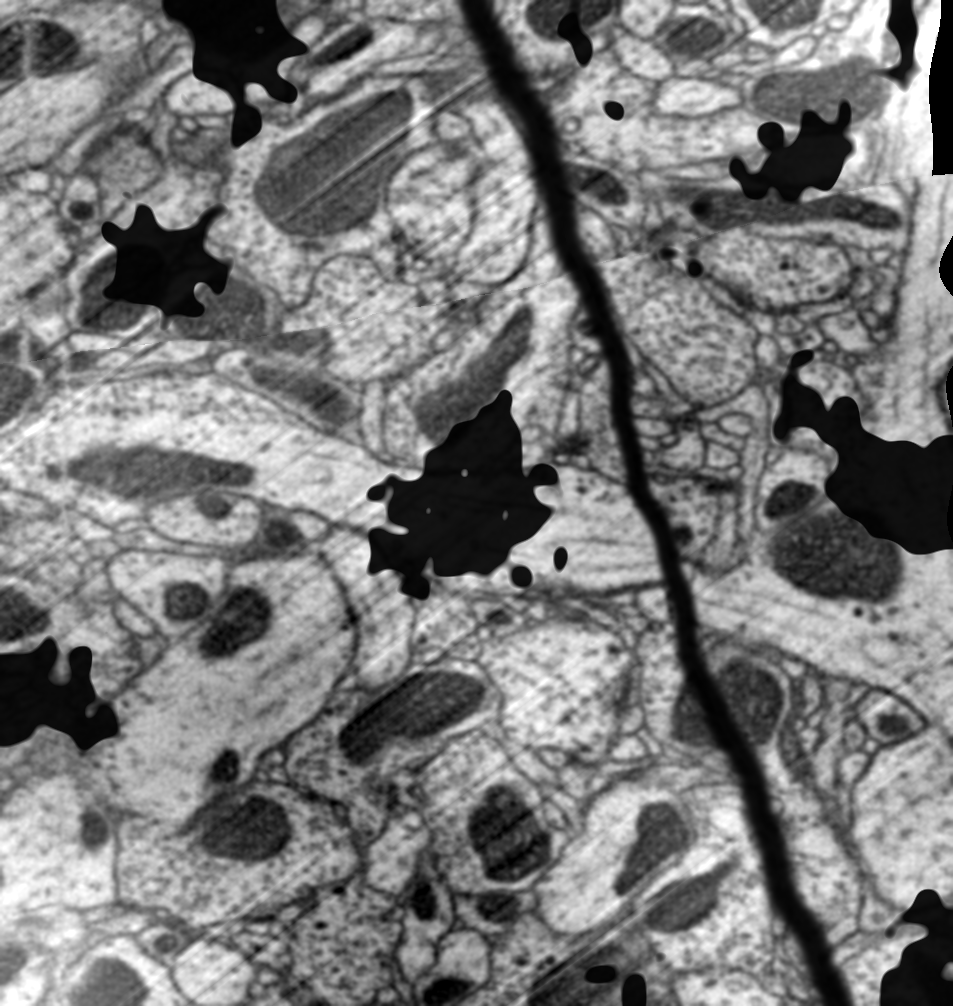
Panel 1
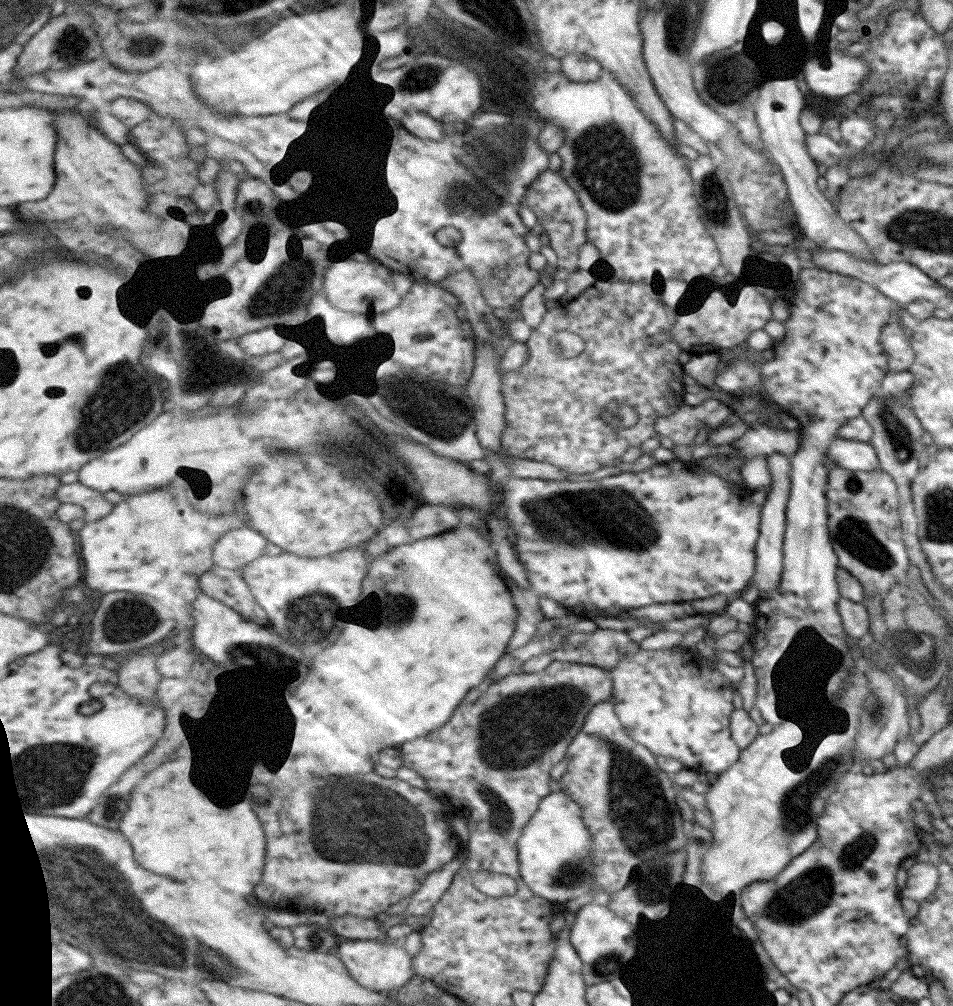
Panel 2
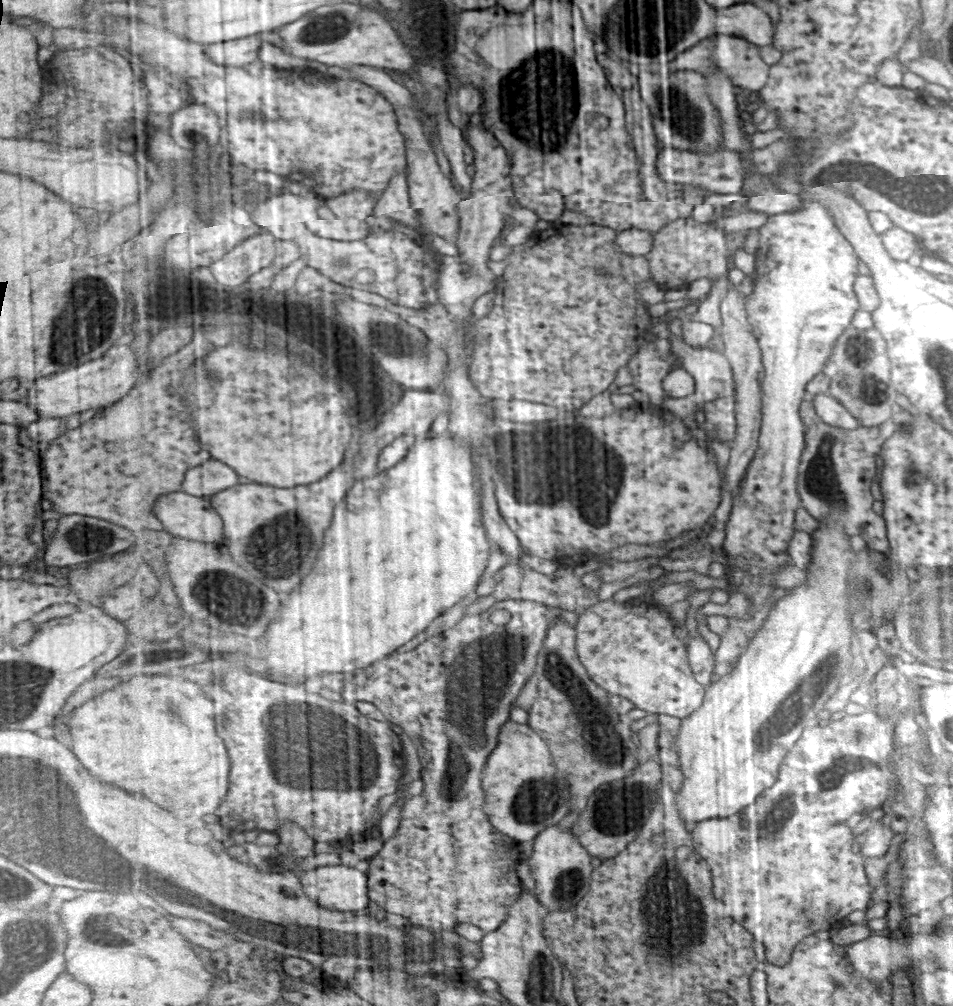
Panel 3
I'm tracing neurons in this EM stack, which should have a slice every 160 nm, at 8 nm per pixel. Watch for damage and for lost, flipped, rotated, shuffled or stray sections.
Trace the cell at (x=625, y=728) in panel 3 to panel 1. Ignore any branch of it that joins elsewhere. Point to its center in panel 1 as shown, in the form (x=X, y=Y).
(x=492, y=837)

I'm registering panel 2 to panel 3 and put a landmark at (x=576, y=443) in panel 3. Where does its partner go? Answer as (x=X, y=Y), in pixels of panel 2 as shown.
(x=615, y=506)

